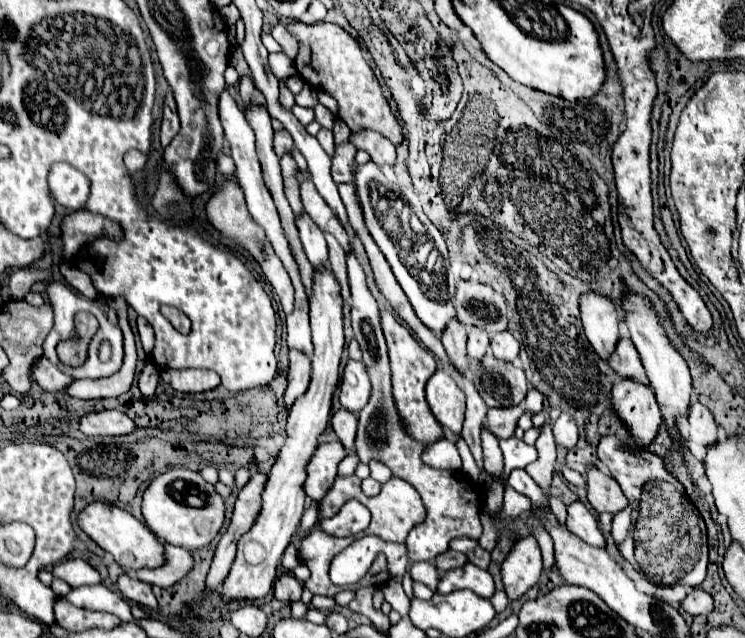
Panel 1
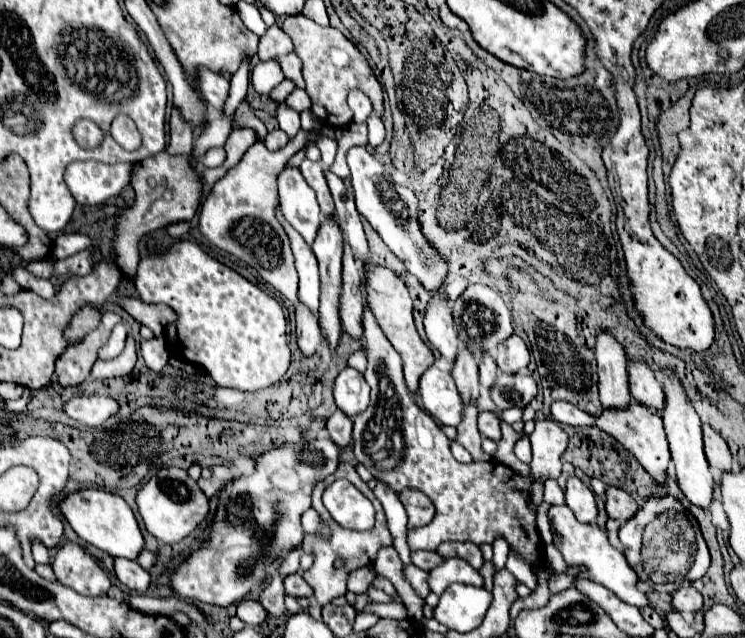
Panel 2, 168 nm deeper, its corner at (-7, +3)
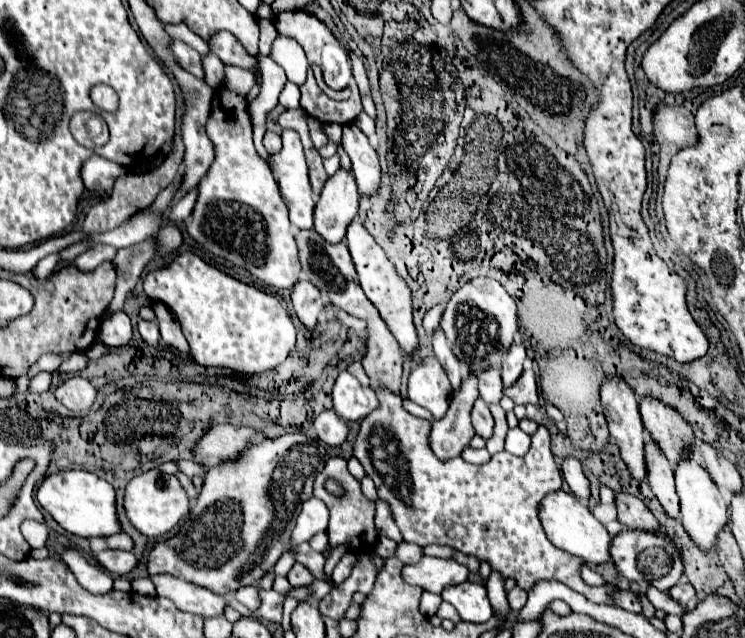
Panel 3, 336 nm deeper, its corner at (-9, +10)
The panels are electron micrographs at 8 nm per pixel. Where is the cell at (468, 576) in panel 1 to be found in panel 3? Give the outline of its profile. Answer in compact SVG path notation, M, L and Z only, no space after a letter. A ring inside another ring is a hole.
M423 556L417 564L403 566L403 580L411 586L419 586L427 592L441 594L447 586L465 582L469 576L469 570L465 566L459 566L453 560L443 558L429 558Z

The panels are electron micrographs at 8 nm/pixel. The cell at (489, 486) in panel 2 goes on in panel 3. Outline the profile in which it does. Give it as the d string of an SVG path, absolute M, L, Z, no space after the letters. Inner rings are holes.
M379 390L377 398L379 398L381 406L377 410L373 410L367 418L363 418L353 454L365 468L367 476L373 478L379 498L389 504L393 520L395 520L397 528L401 530L401 536L405 542L417 544L421 548L427 544L451 546L467 556L475 556L479 562L489 562L491 570L499 572L503 576L503 580L513 578L517 582L517 586L523 588L525 592L541 580L559 580L559 582L567 584L571 590L583 594L591 602L613 604L613 600L609 598L611 586L609 584L605 584L601 588L587 586L579 574L579 564L583 564L583 562L579 558L555 548L543 534L543 526L537 518L539 502L541 502L543 494L559 490L561 482L563 482L561 472L559 472L559 468L553 460L551 448L549 448L551 436L545 426L539 426L539 430L531 436L531 448L525 456L497 452L483 466L469 464L463 458L451 458L449 462L439 462L427 442L431 424L427 420L411 416L401 406L403 398L397 394L391 394L389 390Z

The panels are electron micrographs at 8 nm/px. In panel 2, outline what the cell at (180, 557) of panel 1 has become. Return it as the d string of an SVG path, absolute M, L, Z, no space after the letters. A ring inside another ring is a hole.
M143 551L143 553L139 555L139 559L137 559L137 563L139 563L143 569L147 569L147 571L151 571L151 567L153 567L157 561L159 561L159 551Z

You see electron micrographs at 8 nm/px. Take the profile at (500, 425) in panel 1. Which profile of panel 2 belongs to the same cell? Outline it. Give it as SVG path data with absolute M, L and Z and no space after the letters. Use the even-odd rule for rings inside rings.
M483 411L479 413L479 431L483 437L489 437L493 441L501 441L501 411Z

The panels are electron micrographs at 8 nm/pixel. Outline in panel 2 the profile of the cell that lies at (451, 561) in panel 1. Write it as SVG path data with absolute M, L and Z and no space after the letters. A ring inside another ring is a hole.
M413 551L411 553L411 561L413 565L417 565L419 569L433 569L437 565L441 565L441 561L445 561L443 557L437 557L437 551Z

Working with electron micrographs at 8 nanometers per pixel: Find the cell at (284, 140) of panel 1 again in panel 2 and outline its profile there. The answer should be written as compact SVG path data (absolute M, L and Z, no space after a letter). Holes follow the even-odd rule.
M281 129L271 131L271 133L267 135L267 139L265 139L265 147L267 147L269 151L279 151L279 149L285 147L285 143L289 143L289 137L285 137L285 133L281 133Z

